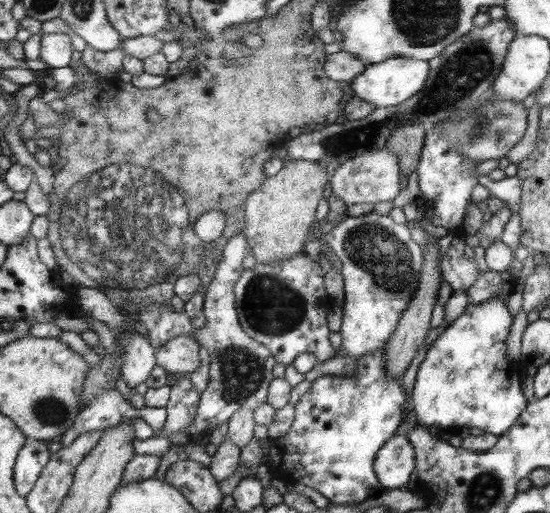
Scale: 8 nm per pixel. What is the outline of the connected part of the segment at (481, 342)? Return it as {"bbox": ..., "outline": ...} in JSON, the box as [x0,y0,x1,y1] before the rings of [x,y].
{"bbox":[410,298,527,437],"outline":[[[493,298],[482,304],[468,303],[463,313],[457,319],[452,321],[452,323],[448,324],[436,340],[432,341],[431,345],[425,350],[424,358],[418,365],[413,384],[413,391],[410,395],[411,410],[415,414],[418,425],[423,425],[424,427],[436,426],[439,430],[441,429],[442,431],[449,432],[461,427],[469,427],[473,432],[484,432],[499,437],[506,431],[510,430],[510,428],[518,422],[520,414],[522,414],[527,406],[526,399],[522,396],[522,390],[520,390],[518,386],[512,386],[512,384],[510,384],[510,368],[508,368],[510,364],[508,364],[508,360],[504,358],[504,340],[506,340],[506,336],[508,336],[508,326],[510,326],[512,318],[513,316],[510,316],[510,313],[506,308],[505,301],[500,300],[499,298]]]}

